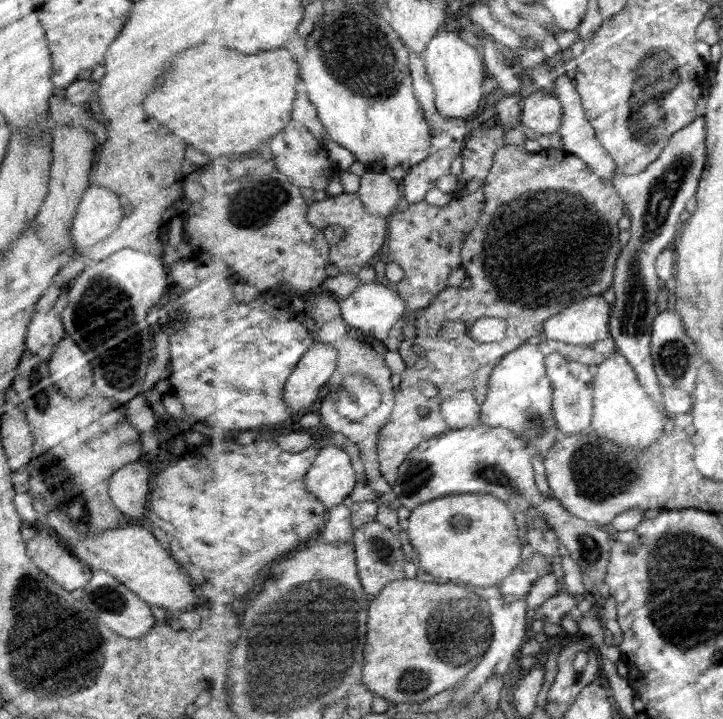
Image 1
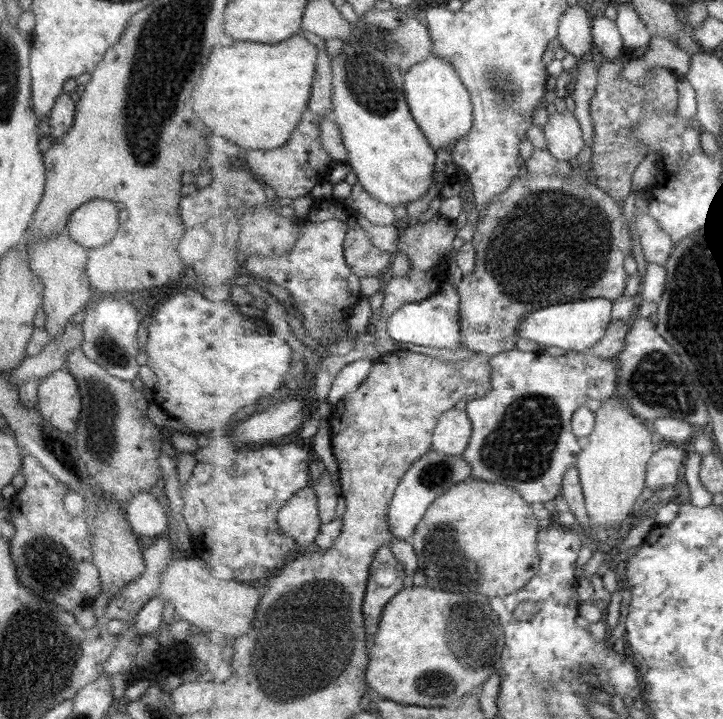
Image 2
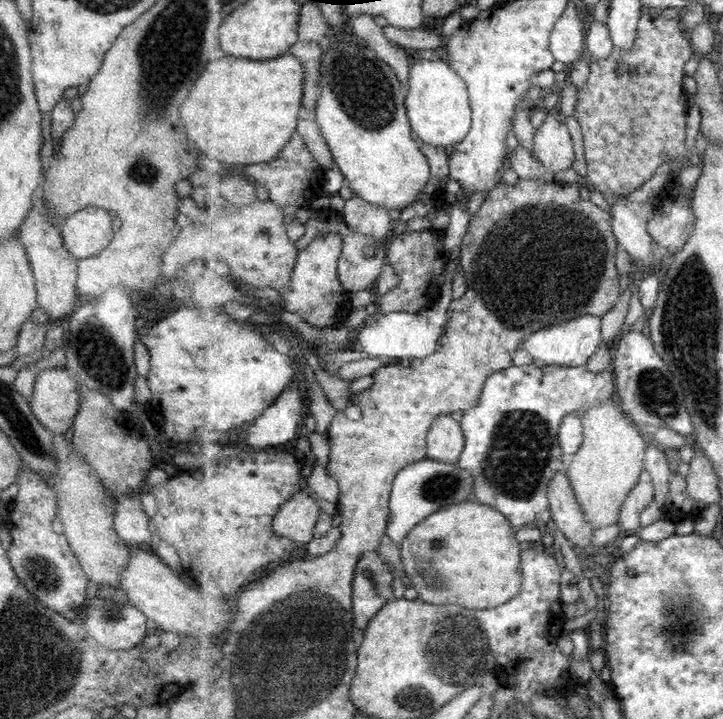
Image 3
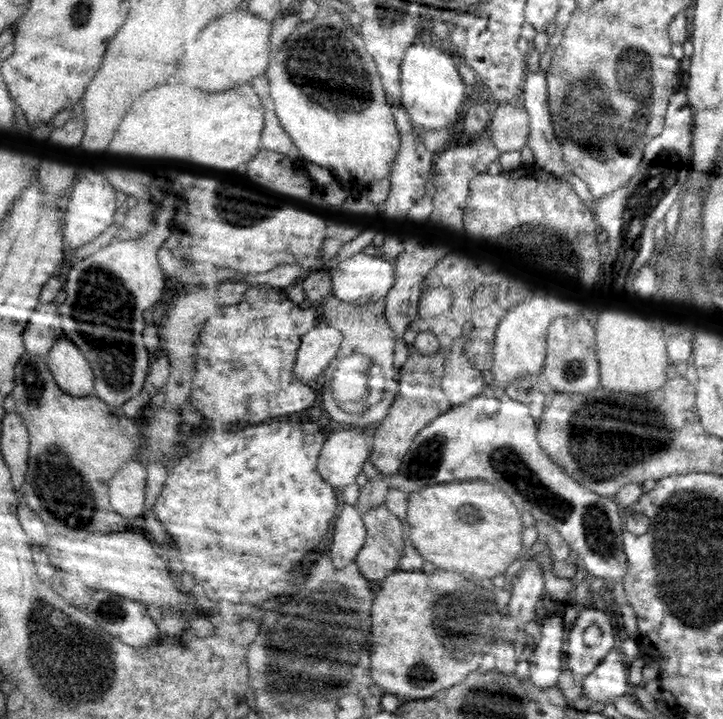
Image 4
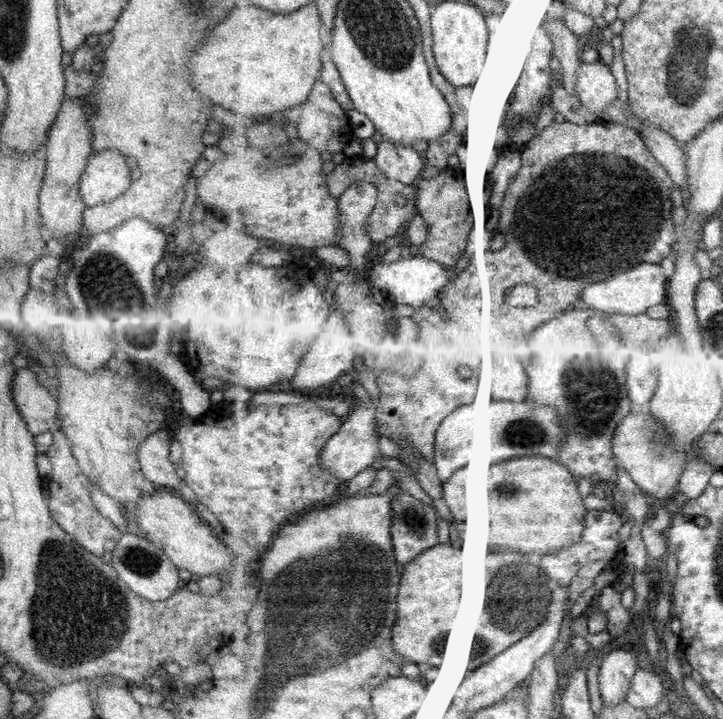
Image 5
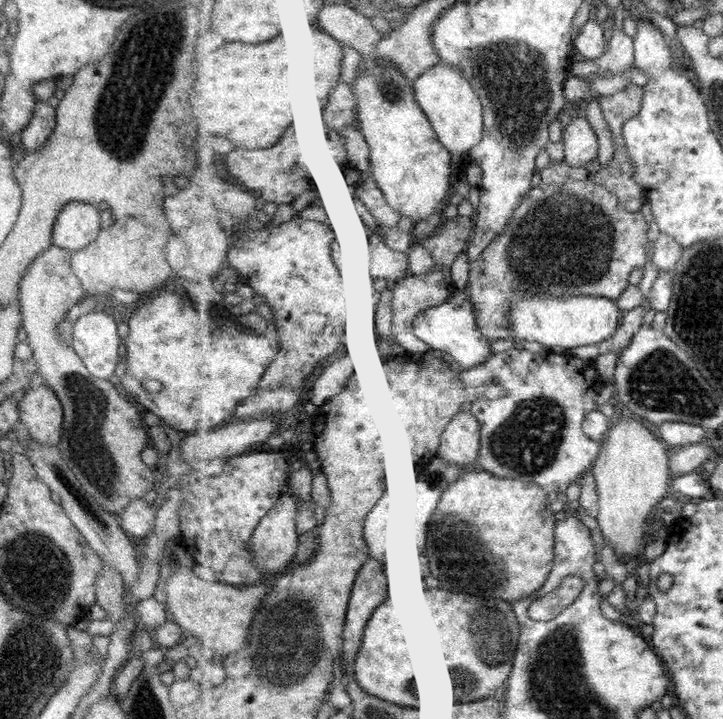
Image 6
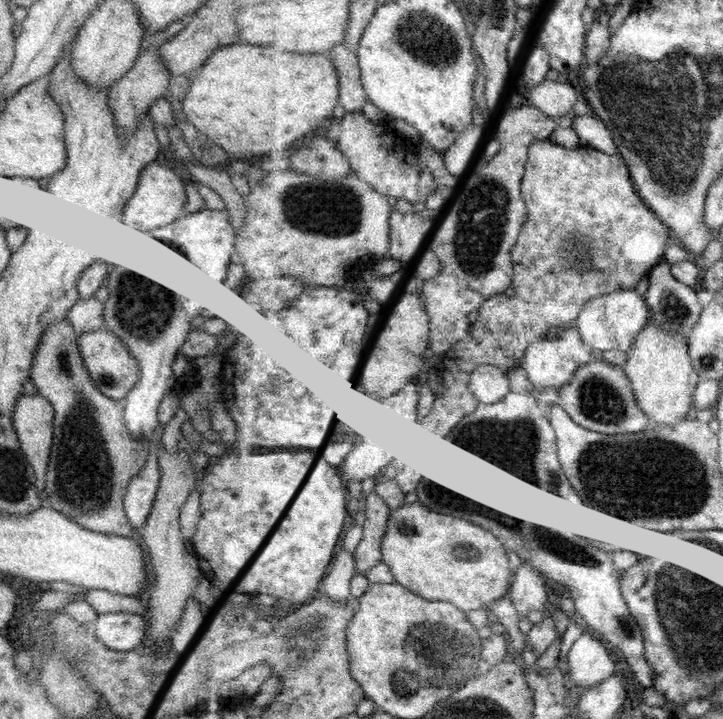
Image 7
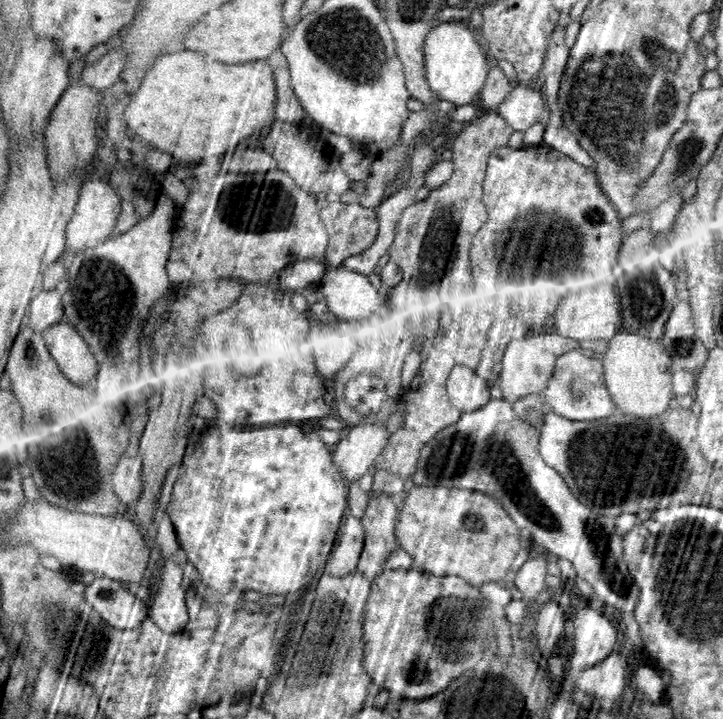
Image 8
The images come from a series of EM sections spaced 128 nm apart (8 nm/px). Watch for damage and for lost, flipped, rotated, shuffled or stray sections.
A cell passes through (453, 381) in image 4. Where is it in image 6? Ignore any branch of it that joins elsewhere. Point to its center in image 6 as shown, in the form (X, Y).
(461, 445)

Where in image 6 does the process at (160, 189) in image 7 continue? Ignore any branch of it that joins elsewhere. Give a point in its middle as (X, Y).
(78, 225)

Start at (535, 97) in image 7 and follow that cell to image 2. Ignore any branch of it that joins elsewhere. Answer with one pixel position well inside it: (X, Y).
(565, 137)

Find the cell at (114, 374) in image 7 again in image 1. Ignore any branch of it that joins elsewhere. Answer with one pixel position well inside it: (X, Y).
(69, 370)

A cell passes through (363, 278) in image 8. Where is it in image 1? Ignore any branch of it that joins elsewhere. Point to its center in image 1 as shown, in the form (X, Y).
(373, 308)

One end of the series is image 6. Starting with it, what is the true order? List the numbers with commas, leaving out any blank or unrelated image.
6, 2, 3, 5, 1, 4, 8, 7

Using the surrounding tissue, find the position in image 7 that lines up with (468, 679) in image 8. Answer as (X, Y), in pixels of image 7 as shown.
(455, 706)

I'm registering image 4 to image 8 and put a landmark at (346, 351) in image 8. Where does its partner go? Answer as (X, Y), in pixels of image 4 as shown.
(338, 343)

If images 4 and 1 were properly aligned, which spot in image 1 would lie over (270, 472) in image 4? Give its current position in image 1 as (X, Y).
(267, 476)

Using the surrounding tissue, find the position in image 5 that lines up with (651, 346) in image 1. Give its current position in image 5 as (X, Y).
(704, 314)

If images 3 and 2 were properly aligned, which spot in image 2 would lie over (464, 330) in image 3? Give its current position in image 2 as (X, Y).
(473, 314)

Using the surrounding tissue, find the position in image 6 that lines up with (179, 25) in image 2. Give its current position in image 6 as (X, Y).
(163, 28)

